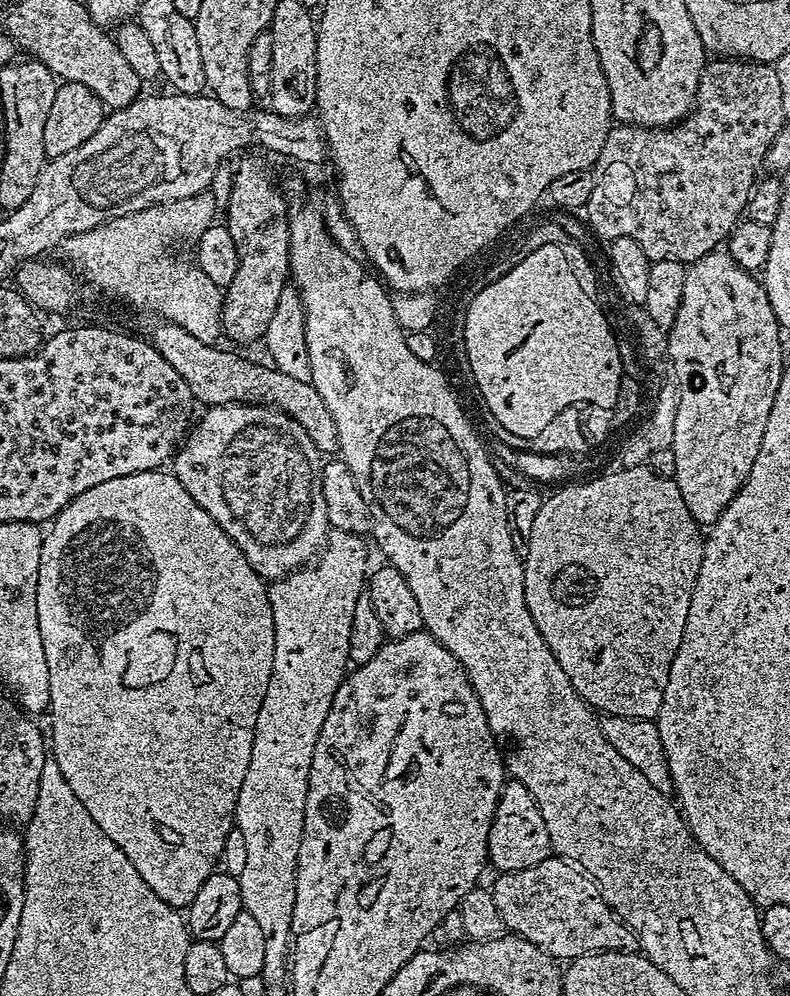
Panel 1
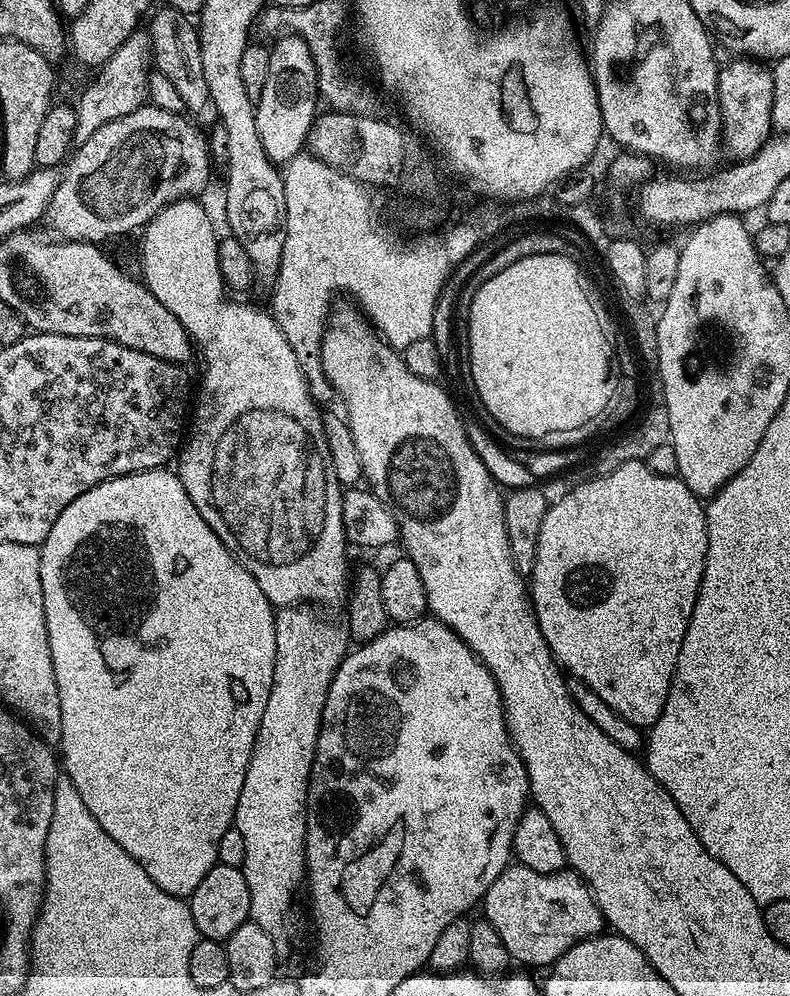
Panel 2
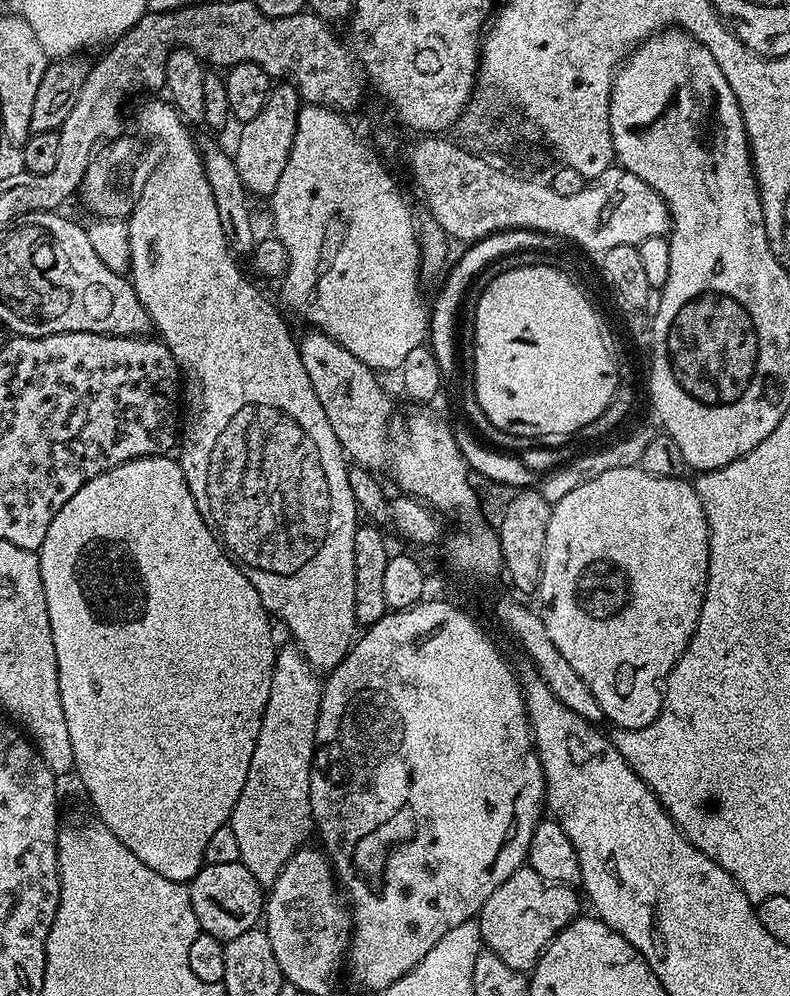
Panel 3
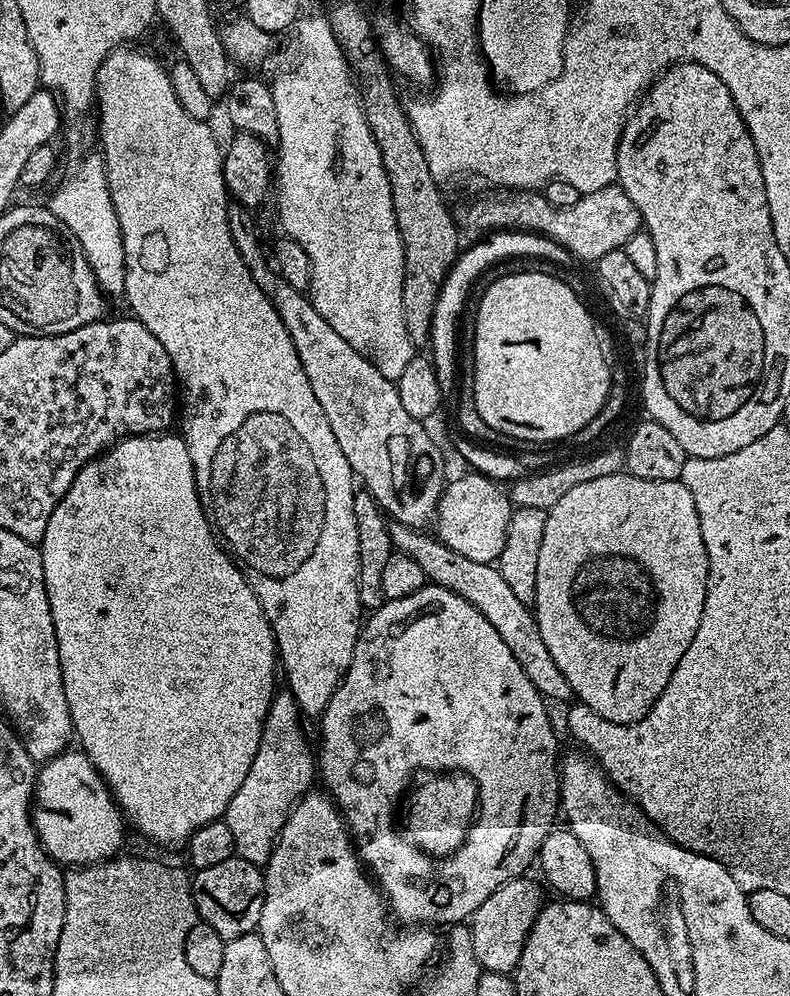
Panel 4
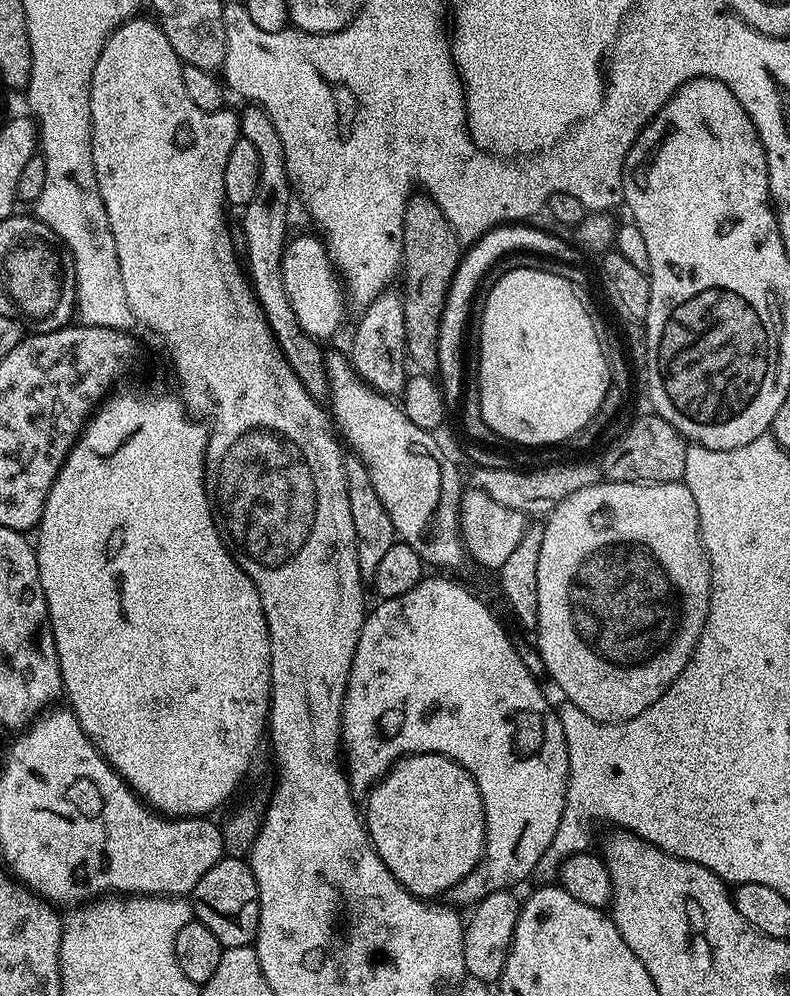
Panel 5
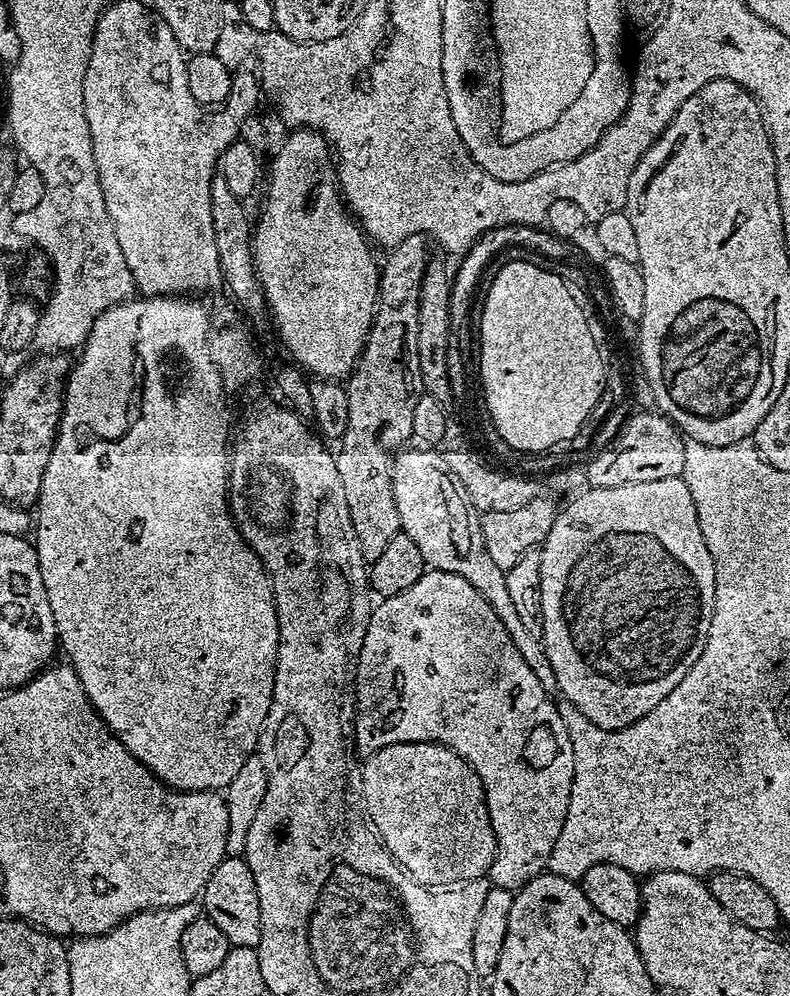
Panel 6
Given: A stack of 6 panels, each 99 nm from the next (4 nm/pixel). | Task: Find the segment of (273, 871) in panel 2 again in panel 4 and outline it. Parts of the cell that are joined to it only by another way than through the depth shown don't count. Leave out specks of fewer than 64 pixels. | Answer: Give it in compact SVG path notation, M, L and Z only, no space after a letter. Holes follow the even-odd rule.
M284 690L282 694L273 695L272 705L268 711L268 717L264 719L264 733L258 746L258 754L254 754L254 762L250 766L250 774L246 774L246 782L238 786L238 794L230 802L230 806L223 814L223 821L228 825L228 835L234 845L235 855L246 858L246 862L259 864L261 866L268 863L272 848L276 844L276 839L280 837L280 831L284 825L284 820L291 812L293 804L309 791L308 784L314 780L314 756L308 753L308 744L304 741L304 732L300 729L302 713L296 704L296 699L292 693Z

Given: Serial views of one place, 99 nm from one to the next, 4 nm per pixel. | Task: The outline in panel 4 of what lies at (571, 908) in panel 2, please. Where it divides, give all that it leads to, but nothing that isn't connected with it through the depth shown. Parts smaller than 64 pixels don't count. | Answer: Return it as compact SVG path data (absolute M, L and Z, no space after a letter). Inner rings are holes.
M528 879L506 882L498 890L494 890L494 894L490 894L490 898L486 898L486 902L482 902L482 906L478 906L478 910L472 915L470 927L474 954L483 971L505 974L516 971L516 963L524 949L524 939L528 937L528 932L542 909L540 888Z

